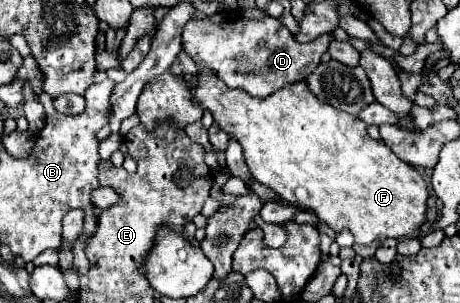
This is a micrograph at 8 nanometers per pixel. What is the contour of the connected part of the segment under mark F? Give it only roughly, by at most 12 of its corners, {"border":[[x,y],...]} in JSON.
{"border":[[305,83],[193,101],[251,175],[355,243],[427,221],[415,167]]}

